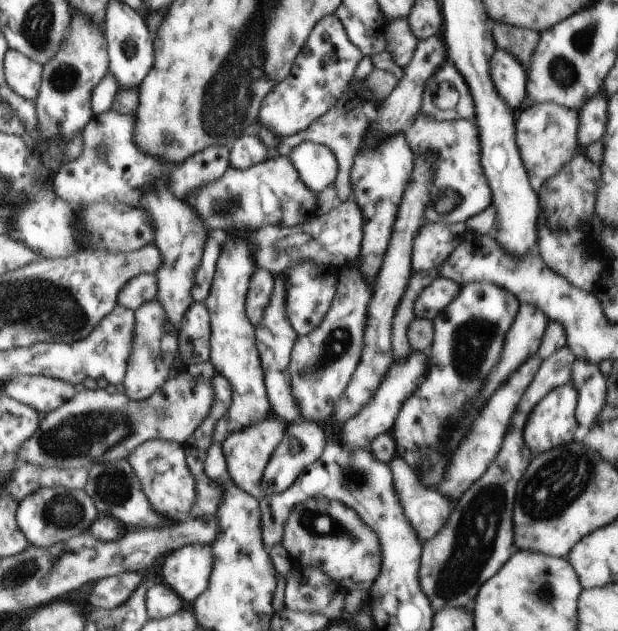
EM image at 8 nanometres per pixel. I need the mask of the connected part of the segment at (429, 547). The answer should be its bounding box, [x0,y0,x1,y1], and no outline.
[419,347,576,609]

